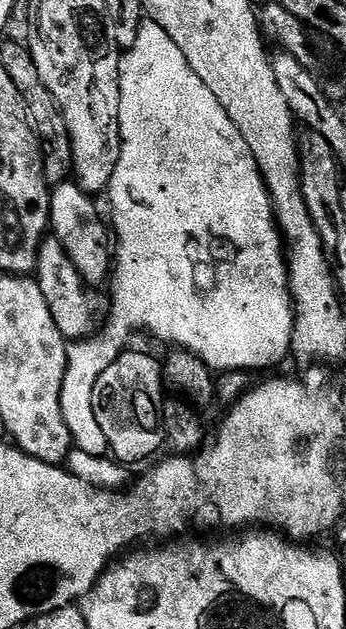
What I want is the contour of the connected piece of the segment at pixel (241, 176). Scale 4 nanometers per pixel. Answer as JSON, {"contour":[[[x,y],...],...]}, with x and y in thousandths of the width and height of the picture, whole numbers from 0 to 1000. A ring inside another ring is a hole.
{"contour":[[[419,30],[402,40],[396,62],[384,75],[373,75],[353,86],[344,99],[344,143],[350,145],[350,164],[344,165],[344,218],[355,226],[338,253],[338,266],[327,272],[327,285],[315,296],[321,307],[321,351],[327,359],[327,439],[318,442],[315,483],[321,498],[309,502],[309,514],[272,536],[249,542],[220,542],[194,552],[194,588],[176,615],[176,653],[188,660],[188,672],[205,687],[205,700],[214,712],[246,717],[246,723],[312,725],[315,715],[303,685],[292,685],[292,672],[280,672],[269,653],[269,615],[286,598],[303,590],[303,583],[324,580],[344,569],[347,561],[370,553],[367,541],[399,523],[416,523],[439,529],[460,542],[486,542],[494,552],[578,568],[613,590],[633,596],[717,590],[714,587],[783,587],[792,580],[815,577],[827,568],[844,566],[841,541],[847,539],[847,520],[853,518],[853,494],[841,477],[841,458],[829,442],[829,412],[824,391],[795,356],[795,332],[783,328],[783,312],[772,308],[772,299],[760,289],[760,280],[749,275],[743,259],[731,253],[731,240],[720,240],[720,227],[673,202],[673,189],[650,183],[650,170],[627,164],[627,151],[581,132],[581,119],[546,107],[546,94],[523,87],[523,75],[454,43],[454,37]]]}

